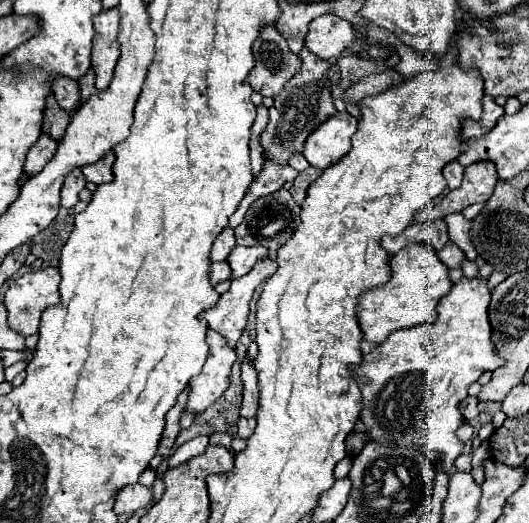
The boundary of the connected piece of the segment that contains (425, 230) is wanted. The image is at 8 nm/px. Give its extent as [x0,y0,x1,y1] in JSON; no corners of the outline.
[381,219,449,255]

